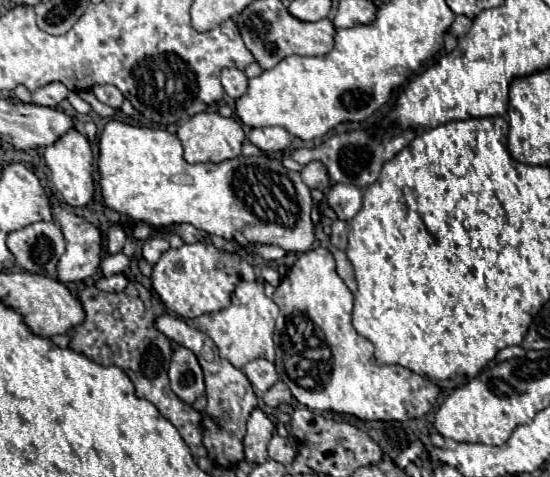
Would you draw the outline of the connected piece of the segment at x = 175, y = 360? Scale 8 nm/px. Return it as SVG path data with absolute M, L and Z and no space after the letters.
M177 348L169 366L171 390L187 404L193 404L197 396L205 392L203 370L195 358L195 354L187 348Z

